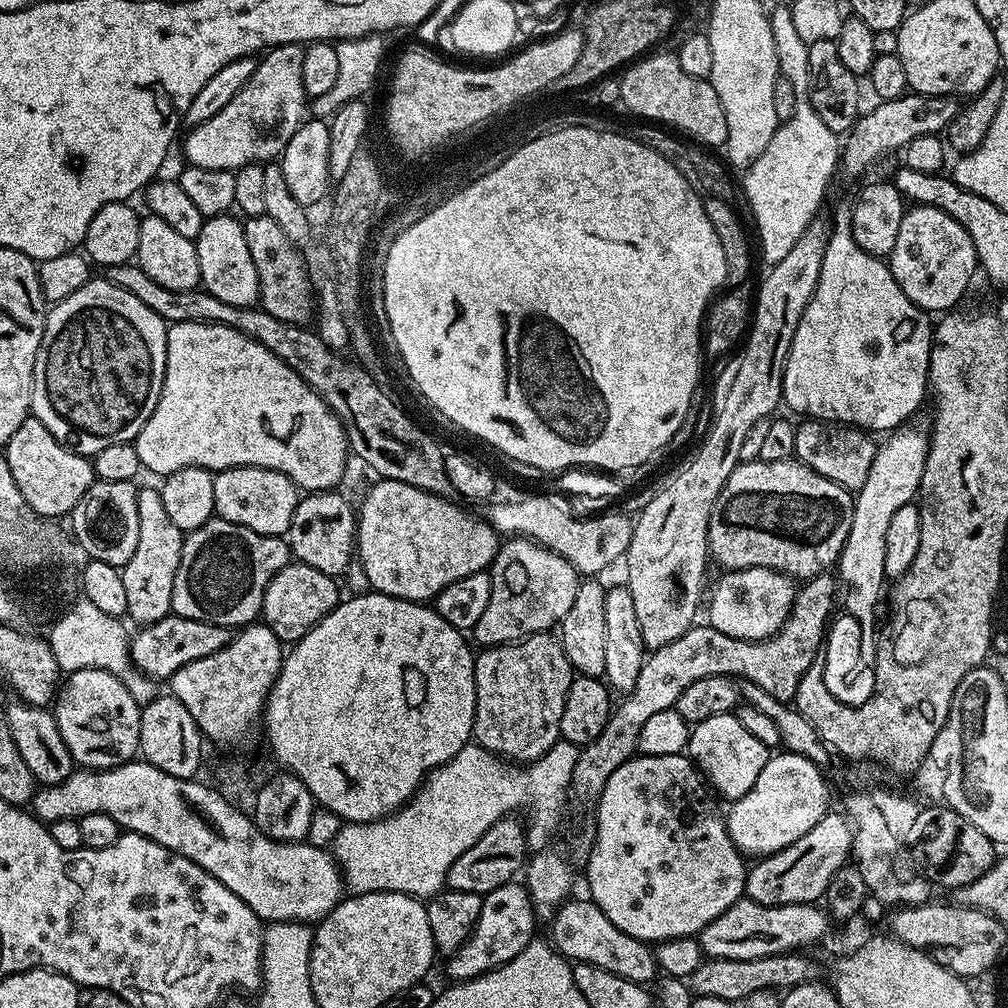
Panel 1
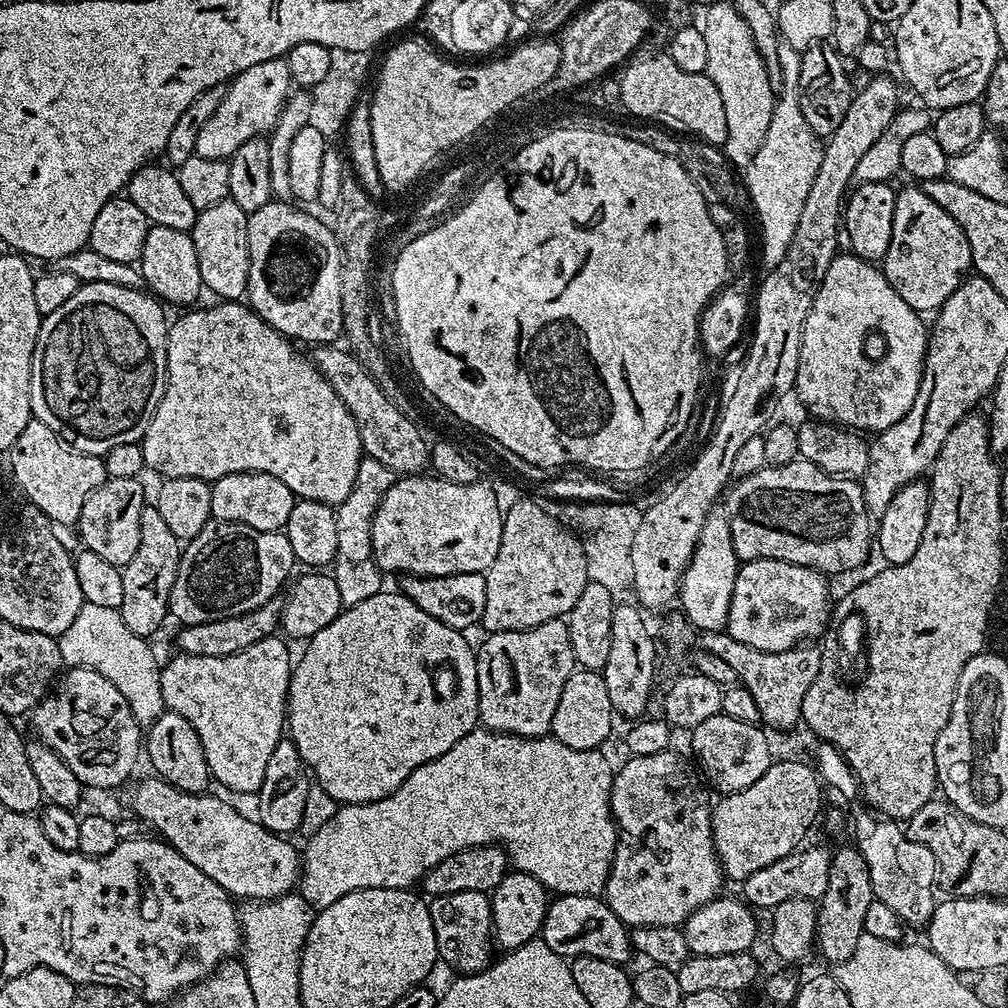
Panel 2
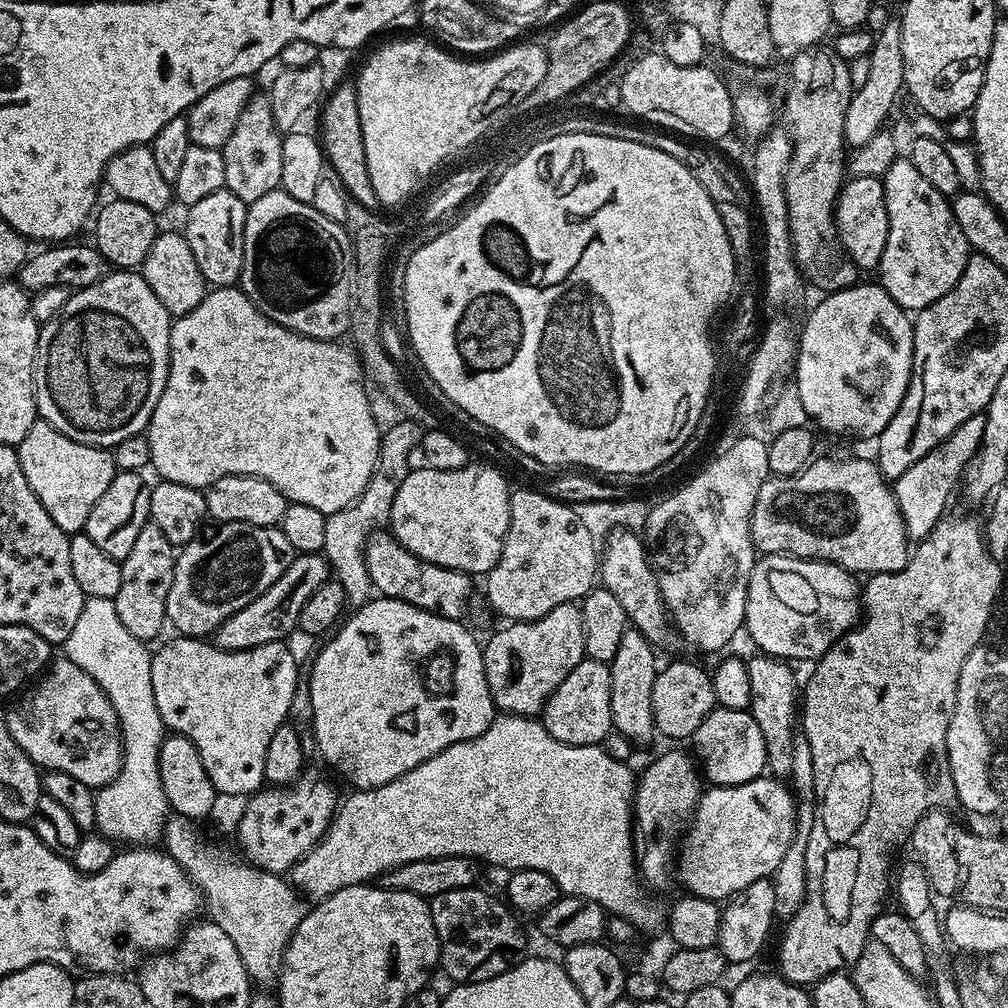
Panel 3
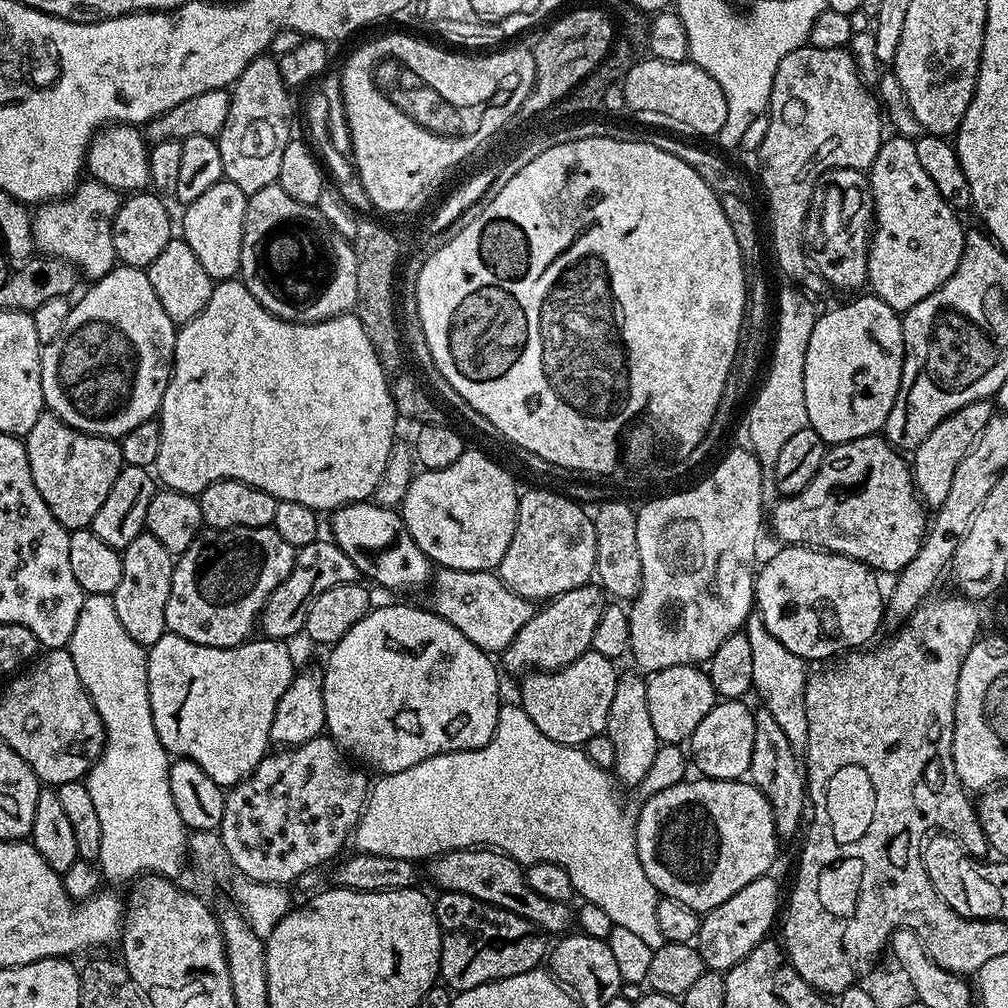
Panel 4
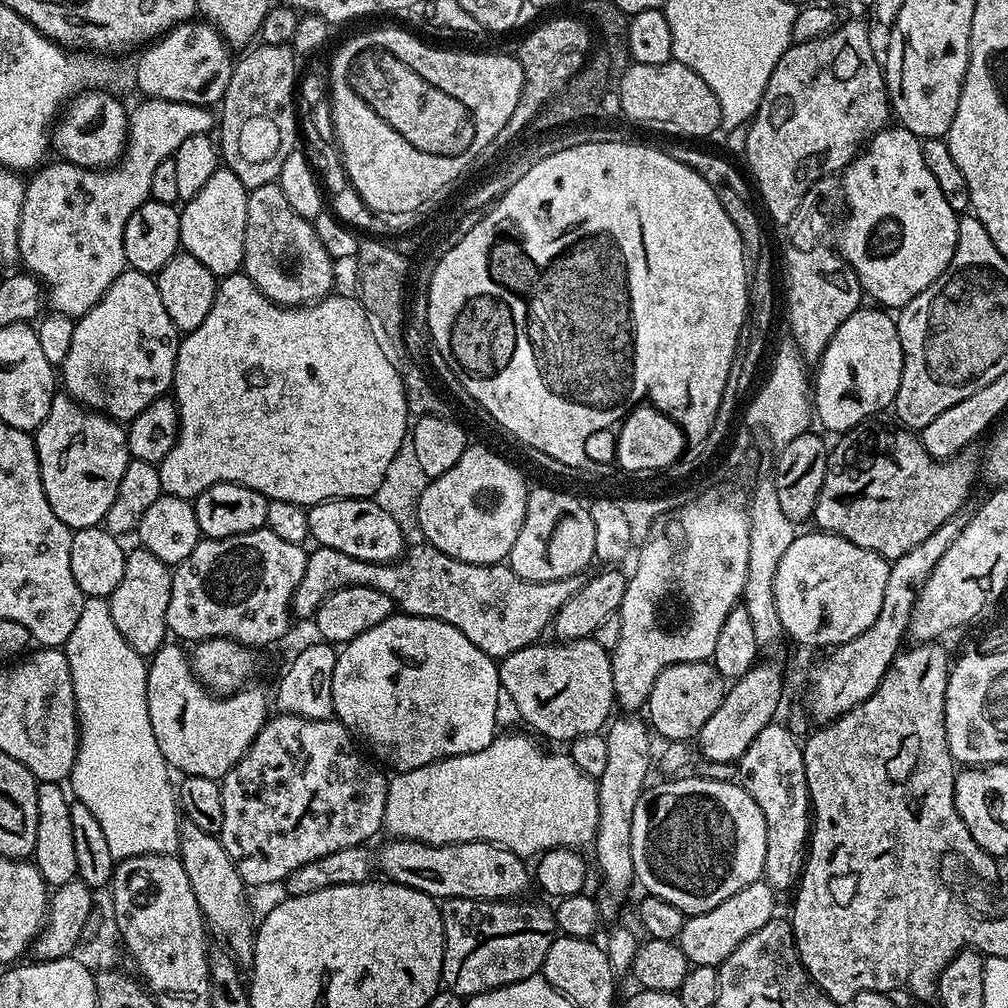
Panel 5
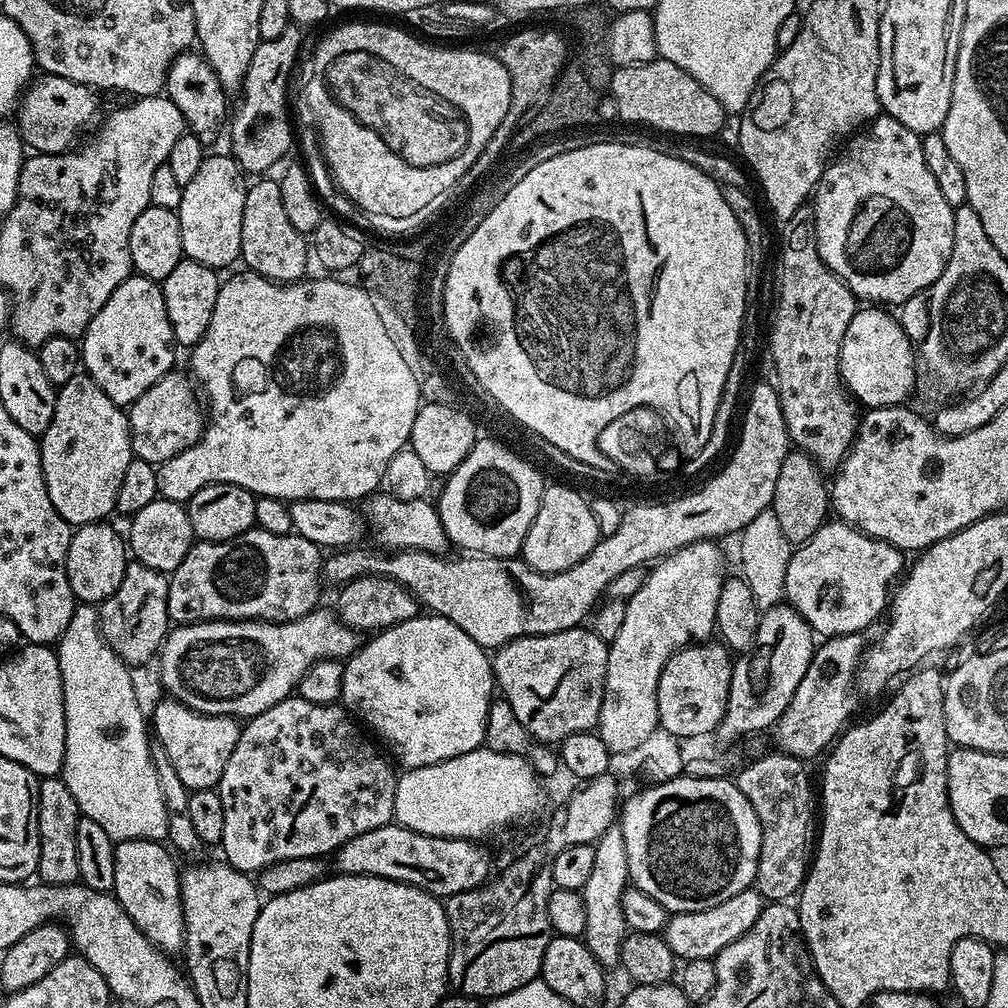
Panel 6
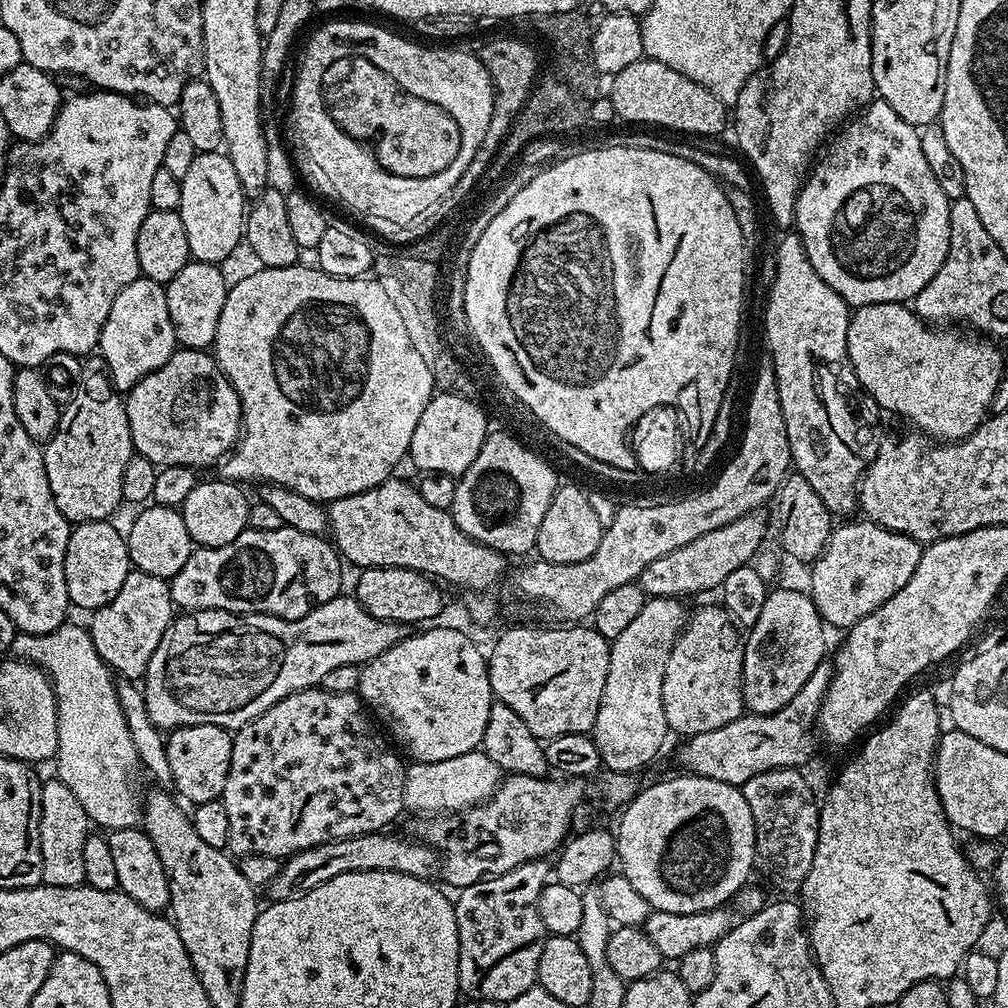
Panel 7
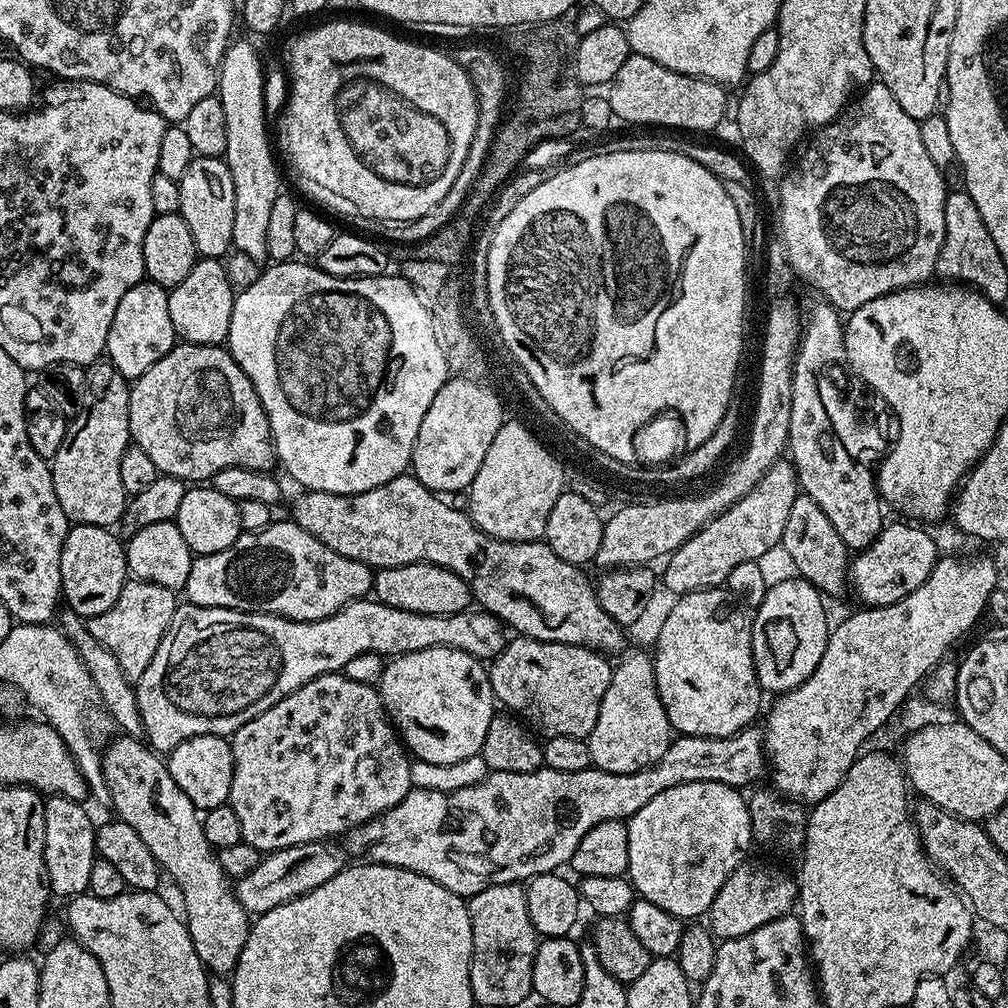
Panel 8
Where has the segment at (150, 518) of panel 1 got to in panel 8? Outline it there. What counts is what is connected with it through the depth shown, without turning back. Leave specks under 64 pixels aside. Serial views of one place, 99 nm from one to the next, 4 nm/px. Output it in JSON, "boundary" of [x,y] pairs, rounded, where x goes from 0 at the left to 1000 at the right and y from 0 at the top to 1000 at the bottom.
{"boundary":[[[128,573],[121,581],[121,589],[117,589],[117,597],[113,597],[109,605],[86,612],[85,618],[89,629],[109,649],[113,649],[127,676],[134,677],[141,673],[141,669],[145,669],[145,661],[149,661],[161,633],[171,619],[177,602],[175,591],[176,588],[165,581]]]}

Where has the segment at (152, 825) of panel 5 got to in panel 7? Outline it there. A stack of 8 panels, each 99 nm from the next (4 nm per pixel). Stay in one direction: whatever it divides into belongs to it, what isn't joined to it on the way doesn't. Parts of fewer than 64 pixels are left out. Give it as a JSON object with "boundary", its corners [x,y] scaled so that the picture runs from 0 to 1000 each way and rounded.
{"boundary":[[[64,617],[50,625],[50,629],[17,629],[10,644],[13,652],[37,659],[48,671],[56,689],[58,704],[58,740],[54,751],[55,769],[72,786],[73,792],[85,804],[92,818],[100,817],[103,823],[133,821],[141,813],[141,790],[135,787],[135,764],[137,755],[125,711],[121,708],[115,688],[116,676],[102,653],[93,645],[90,626],[79,619]]]}

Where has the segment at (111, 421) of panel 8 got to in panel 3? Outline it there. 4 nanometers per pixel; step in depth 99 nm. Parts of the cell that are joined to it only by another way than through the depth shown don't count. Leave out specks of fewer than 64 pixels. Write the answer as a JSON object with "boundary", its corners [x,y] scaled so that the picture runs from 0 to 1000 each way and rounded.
{"boundary":[[[37,415],[34,423],[26,427],[26,435],[22,435],[16,449],[22,458],[22,470],[26,470],[26,478],[30,478],[30,486],[34,486],[38,498],[46,502],[46,510],[50,510],[63,528],[82,529],[89,506],[93,506],[97,494],[105,490],[109,478],[115,473],[117,465],[110,447],[73,438],[73,435],[65,435],[65,431]]]}

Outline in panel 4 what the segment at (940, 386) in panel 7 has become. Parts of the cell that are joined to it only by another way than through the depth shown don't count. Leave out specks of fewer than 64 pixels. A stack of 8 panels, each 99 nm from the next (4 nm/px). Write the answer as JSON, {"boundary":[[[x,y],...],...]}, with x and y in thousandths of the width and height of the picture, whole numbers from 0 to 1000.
{"boundary":[[[868,292],[853,294],[842,302],[833,302],[825,306],[821,311],[811,313],[808,327],[804,327],[804,343],[800,343],[800,367],[798,378],[800,379],[800,411],[802,412],[802,424],[817,436],[818,441],[828,442],[838,440],[844,437],[850,437],[856,433],[870,432],[876,426],[879,415],[889,398],[891,383],[895,375],[895,363],[897,362],[897,332],[895,331],[895,313],[879,300],[875,300]]]}

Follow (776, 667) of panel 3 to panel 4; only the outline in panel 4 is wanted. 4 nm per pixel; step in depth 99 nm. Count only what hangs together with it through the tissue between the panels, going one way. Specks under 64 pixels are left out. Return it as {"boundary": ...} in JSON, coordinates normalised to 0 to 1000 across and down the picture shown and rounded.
{"boundary":[[[751,701],[748,709],[748,748],[744,748],[744,760],[741,773],[757,788],[760,796],[764,796],[764,804],[768,808],[770,828],[775,834],[782,833],[794,821],[794,812],[800,808],[800,770],[792,748],[784,740],[780,728],[768,716],[768,708],[757,701]]]}

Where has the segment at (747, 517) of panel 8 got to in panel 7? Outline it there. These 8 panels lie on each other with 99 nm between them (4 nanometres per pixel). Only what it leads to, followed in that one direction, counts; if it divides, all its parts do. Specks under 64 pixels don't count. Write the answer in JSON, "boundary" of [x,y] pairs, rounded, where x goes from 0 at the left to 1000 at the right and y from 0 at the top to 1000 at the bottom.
{"boundary":[[[757,507],[741,508],[736,514],[724,518],[720,522],[712,522],[712,526],[704,526],[704,530],[696,530],[688,534],[688,538],[681,538],[673,546],[665,546],[665,550],[657,550],[650,558],[645,558],[641,565],[637,565],[633,576],[640,592],[665,591],[680,593],[690,591],[693,587],[713,584],[716,577],[732,562],[746,560],[750,549],[759,543],[758,531],[762,528],[762,520],[758,517]]]}

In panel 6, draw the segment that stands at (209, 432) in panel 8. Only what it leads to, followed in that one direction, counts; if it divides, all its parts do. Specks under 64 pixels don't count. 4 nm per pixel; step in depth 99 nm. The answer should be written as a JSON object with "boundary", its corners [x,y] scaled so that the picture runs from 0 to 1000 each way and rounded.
{"boundary":[[[178,367],[166,369],[156,381],[145,387],[145,391],[141,391],[141,395],[137,395],[126,406],[131,451],[134,455],[158,462],[198,438],[198,432],[204,424],[204,409],[191,378],[184,373]]]}

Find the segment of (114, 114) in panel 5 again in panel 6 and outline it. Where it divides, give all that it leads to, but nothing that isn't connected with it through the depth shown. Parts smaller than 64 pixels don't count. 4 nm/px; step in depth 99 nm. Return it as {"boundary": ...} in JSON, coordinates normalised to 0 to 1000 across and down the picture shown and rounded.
{"boundary":[[[47,73],[37,74],[25,87],[24,94],[20,96],[14,112],[14,123],[19,130],[20,138],[24,140],[25,148],[36,153],[71,150],[84,134],[82,131],[87,126],[90,128],[100,118],[99,99],[95,95],[98,94],[87,84],[78,83],[69,77]]]}

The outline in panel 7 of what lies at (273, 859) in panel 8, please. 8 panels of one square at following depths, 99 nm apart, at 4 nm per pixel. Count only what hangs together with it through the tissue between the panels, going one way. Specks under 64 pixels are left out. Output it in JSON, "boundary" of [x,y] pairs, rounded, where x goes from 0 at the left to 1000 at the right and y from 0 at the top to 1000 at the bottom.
{"boundary":[[[384,824],[368,825],[358,829],[348,829],[338,833],[319,835],[287,850],[278,860],[277,867],[266,878],[264,885],[269,894],[287,893],[299,889],[335,867],[362,865],[363,863],[387,863],[407,867],[411,871],[429,873],[437,864],[437,850],[424,836],[412,837],[409,833],[400,833],[397,829],[385,829]]]}

